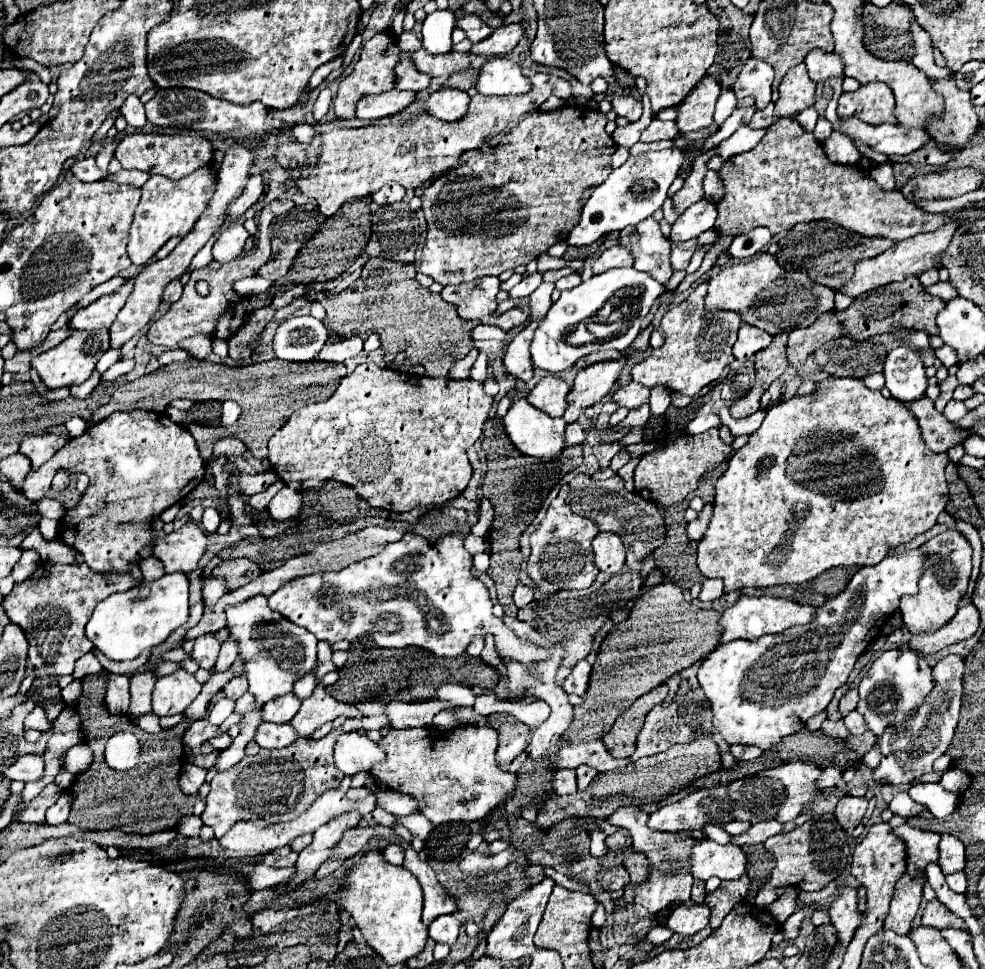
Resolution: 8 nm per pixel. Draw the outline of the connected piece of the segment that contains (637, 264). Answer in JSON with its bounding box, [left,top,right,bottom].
[618,218,672,284]

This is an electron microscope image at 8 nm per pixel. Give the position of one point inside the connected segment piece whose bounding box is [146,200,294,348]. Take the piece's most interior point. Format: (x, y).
(221, 314)

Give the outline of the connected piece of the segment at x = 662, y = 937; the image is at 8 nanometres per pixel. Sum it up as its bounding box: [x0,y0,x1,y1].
[644,926,672,944]

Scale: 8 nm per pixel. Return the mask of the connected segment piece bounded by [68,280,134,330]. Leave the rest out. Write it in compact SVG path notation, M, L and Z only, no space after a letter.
M128 280L116 292L98 298L96 302L88 304L86 308L80 308L72 316L72 320L68 322L68 328L72 328L72 330L102 330L102 328L108 328L108 324L112 324L112 320L116 318L116 312L120 312L120 308L124 306L124 300L132 292L132 284L134 284L134 280Z

